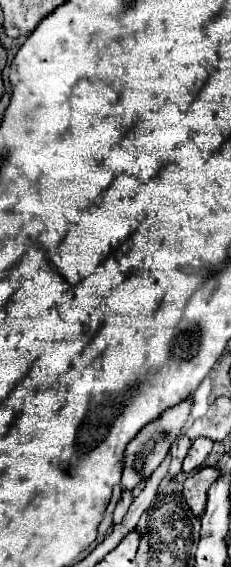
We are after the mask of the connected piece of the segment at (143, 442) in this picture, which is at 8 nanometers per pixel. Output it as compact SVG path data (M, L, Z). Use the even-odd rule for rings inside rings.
M186 400L170 410L166 410L158 420L154 420L152 424L144 426L138 436L128 444L126 448L126 458L124 458L124 474L122 474L122 484L126 490L132 490L136 488L136 484L142 480L142 476L150 476L160 464L162 460L166 458L166 452L176 436L176 430L182 430L184 428L184 422L190 414L190 408L192 408L192 400Z

